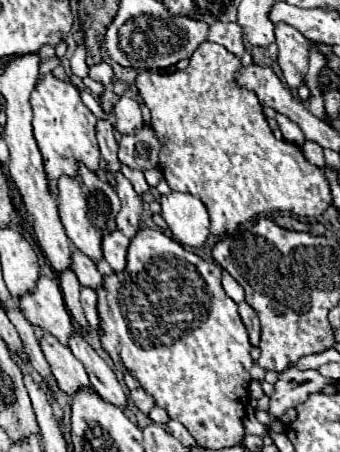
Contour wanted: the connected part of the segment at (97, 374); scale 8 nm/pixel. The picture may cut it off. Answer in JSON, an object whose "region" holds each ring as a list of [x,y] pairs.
{"region":[[[73,334],[69,338],[69,348],[71,352],[77,356],[77,360],[85,366],[89,378],[91,378],[91,386],[93,390],[105,398],[107,402],[125,408],[127,406],[127,396],[123,386],[119,384],[115,372],[99,358],[99,354],[87,344],[85,338],[81,338],[79,334]]]}

